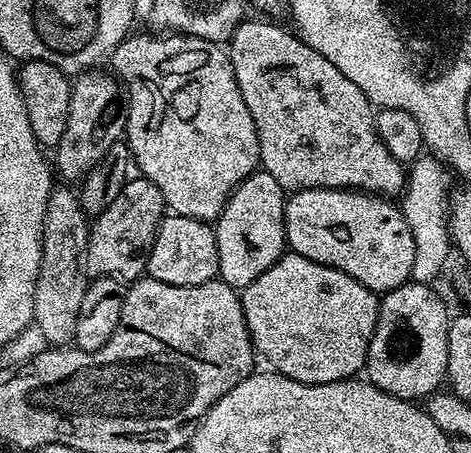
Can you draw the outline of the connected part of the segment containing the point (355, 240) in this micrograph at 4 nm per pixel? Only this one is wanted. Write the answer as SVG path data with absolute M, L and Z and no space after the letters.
M366 190L295 191L284 203L284 237L291 253L346 272L358 284L377 292L403 286L411 276L414 239L401 207Z

